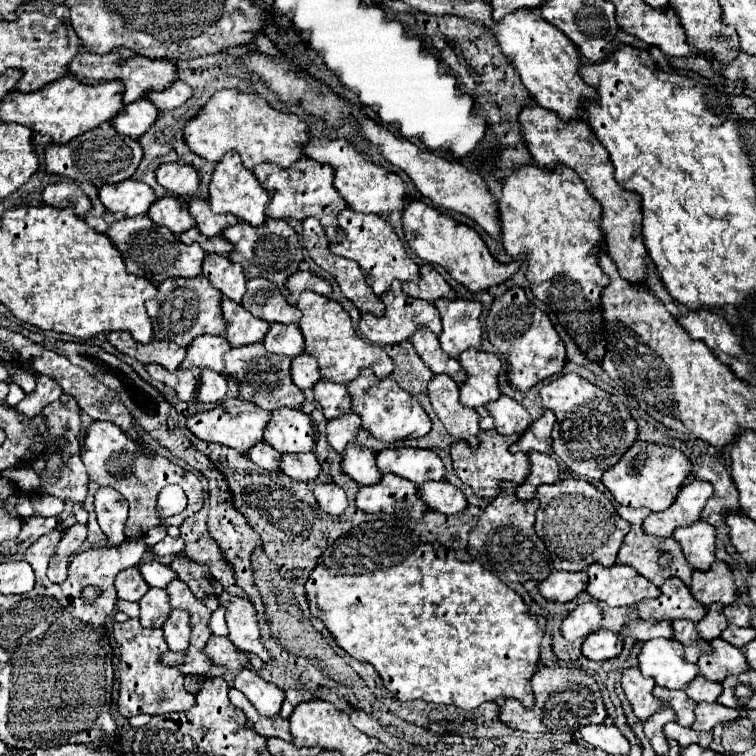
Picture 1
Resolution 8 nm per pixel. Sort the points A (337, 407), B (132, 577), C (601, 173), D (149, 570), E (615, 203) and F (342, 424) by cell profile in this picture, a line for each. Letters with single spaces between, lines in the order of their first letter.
A
B
C E
D
F

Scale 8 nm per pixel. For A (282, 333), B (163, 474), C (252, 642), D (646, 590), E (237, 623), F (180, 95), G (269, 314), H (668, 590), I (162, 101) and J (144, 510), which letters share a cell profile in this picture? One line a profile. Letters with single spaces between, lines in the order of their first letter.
A
B J
C E
D
F I
G
H

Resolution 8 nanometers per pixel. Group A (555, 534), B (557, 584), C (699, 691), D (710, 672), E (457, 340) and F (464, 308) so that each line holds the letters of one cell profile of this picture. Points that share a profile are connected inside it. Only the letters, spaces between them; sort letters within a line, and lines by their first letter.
A
B
C
D
E F

